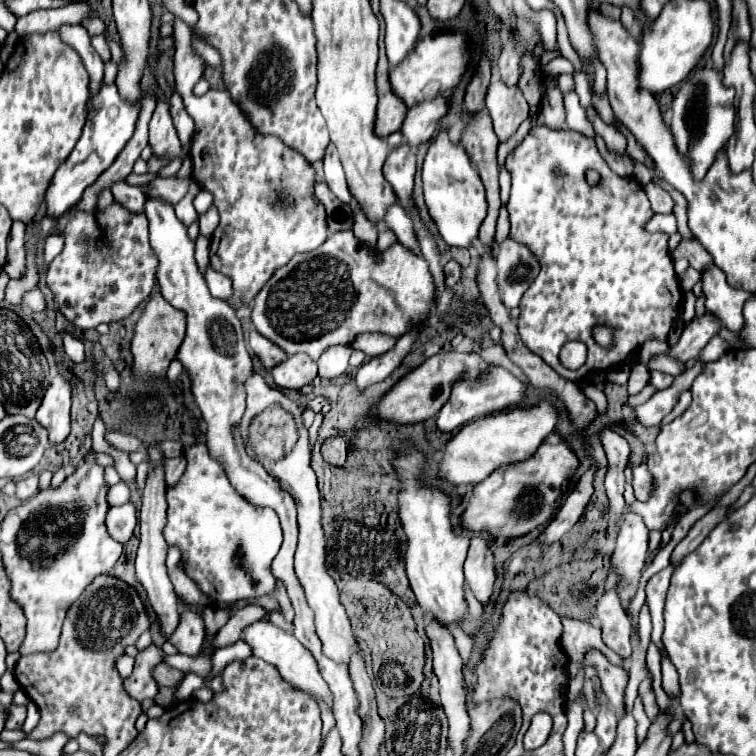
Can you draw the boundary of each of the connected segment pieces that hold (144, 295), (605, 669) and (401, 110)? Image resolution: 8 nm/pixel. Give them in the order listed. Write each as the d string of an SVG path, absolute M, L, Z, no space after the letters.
M112 204L106 212L94 212L90 216L78 214L64 230L66 246L64 250L50 262L46 282L54 292L54 300L60 304L60 312L78 328L90 330L98 324L110 324L128 318L138 304L146 302L156 278L156 260L154 252L150 252L148 232L146 232L146 216L132 214L124 210L120 204Z
M590 648L584 654L584 660L582 662L568 664L570 678L574 678L580 668L585 669L588 666L594 666L596 668L598 678L602 682L602 690L608 696L608 702L614 706L614 710L618 712L618 716L622 716L624 714L624 688L626 688L626 682L628 682L626 670L610 664L608 658L600 650Z
M384 40L380 42L380 60L378 60L376 84L378 84L378 96L380 96L376 128L378 128L378 134L382 138L386 138L392 132L402 128L402 122L404 122L404 118L408 114L408 106L398 96L394 96L394 90L390 86L388 58L386 58L386 50L384 50Z

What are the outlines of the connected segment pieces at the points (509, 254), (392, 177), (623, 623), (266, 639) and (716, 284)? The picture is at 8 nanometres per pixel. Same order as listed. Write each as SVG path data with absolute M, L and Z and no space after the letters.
M508 236L500 244L496 266L502 302L506 304L506 308L516 308L524 292L536 280L540 272L540 262L526 244L516 242L514 238Z
M400 144L388 154L384 162L384 176L392 184L400 204L406 204L408 198L412 198L414 174L416 174L416 158L410 152L408 144Z
M608 590L600 602L596 604L596 612L602 624L602 640L604 644L620 654L624 660L632 654L632 624L626 614L624 604L620 602L614 590Z
M262 618L262 620L256 620L254 624L250 624L250 626L244 628L242 640L252 648L252 654L254 654L256 658L262 658L264 662L276 666L278 672L280 672L280 676L282 676L294 690L300 690L300 692L304 692L308 698L312 698L312 700L322 700L322 702L326 702L328 706L332 706L332 692L330 692L328 684L322 680L322 676L320 676L318 666L316 666L316 660L310 656L310 652L306 652L306 648L302 648L302 644L298 644L298 640L296 640L290 632L284 632L282 628L274 626L270 620Z
M708 264L700 274L702 290L706 296L706 310L714 312L714 316L718 316L718 320L722 320L728 330L740 332L744 324L742 306L750 294L732 288L726 282L724 272L720 272L714 264Z

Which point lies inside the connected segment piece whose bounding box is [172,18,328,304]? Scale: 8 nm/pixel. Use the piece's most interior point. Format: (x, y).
(255, 237)

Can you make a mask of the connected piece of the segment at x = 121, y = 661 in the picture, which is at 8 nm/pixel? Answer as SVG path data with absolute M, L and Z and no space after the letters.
M122 654L122 658L120 658L120 656L116 658L114 666L116 666L118 674L120 674L122 678L126 678L126 676L130 676L130 672L132 672L132 666L134 666L134 658L132 658L132 656L126 656L126 654Z

